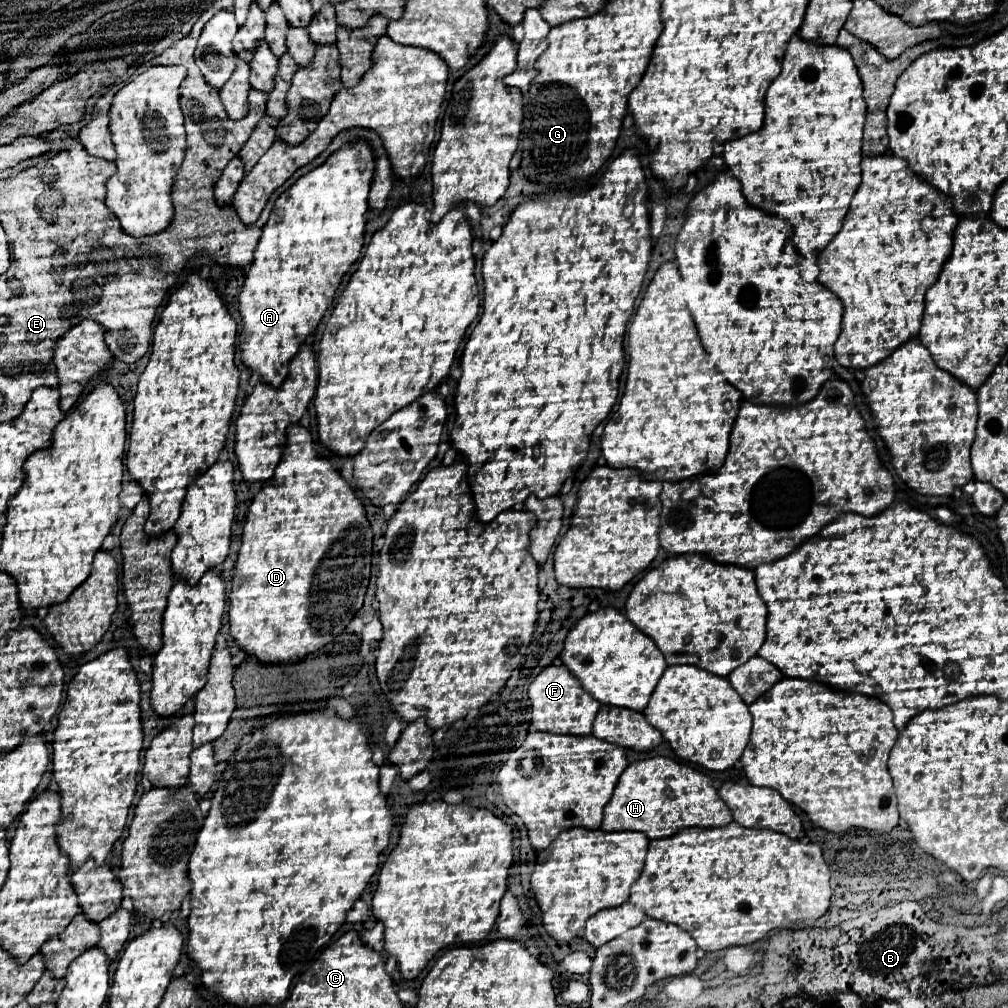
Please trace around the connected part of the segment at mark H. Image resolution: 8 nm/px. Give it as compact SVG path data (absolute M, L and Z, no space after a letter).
M655 756L627 766L621 774L613 798L605 806L601 830L643 832L649 840L659 840L683 828L717 828L727 826L731 820L731 810L719 798L709 776L679 760Z

